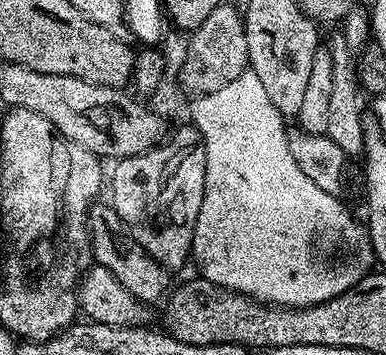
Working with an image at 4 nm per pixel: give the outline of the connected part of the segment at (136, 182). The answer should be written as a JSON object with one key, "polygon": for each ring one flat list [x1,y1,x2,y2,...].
{"polygon":[[197,127,173,128,165,141,139,155,119,159,113,164,114,176,108,179,108,195,112,200,114,212,122,218,122,226,130,232,132,238,167,269,175,269,185,259,189,260,194,245,194,226,196,217,200,217,200,205,204,197,204,177,206,176,206,144]]}

